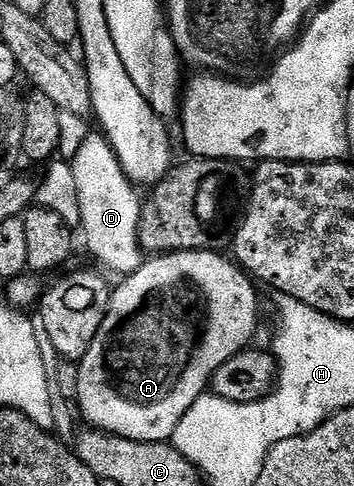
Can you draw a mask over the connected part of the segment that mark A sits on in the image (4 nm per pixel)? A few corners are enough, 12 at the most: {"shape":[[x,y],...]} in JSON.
{"shape":[[206,248],[114,286],[77,365],[92,430],[170,442],[259,329]]}

